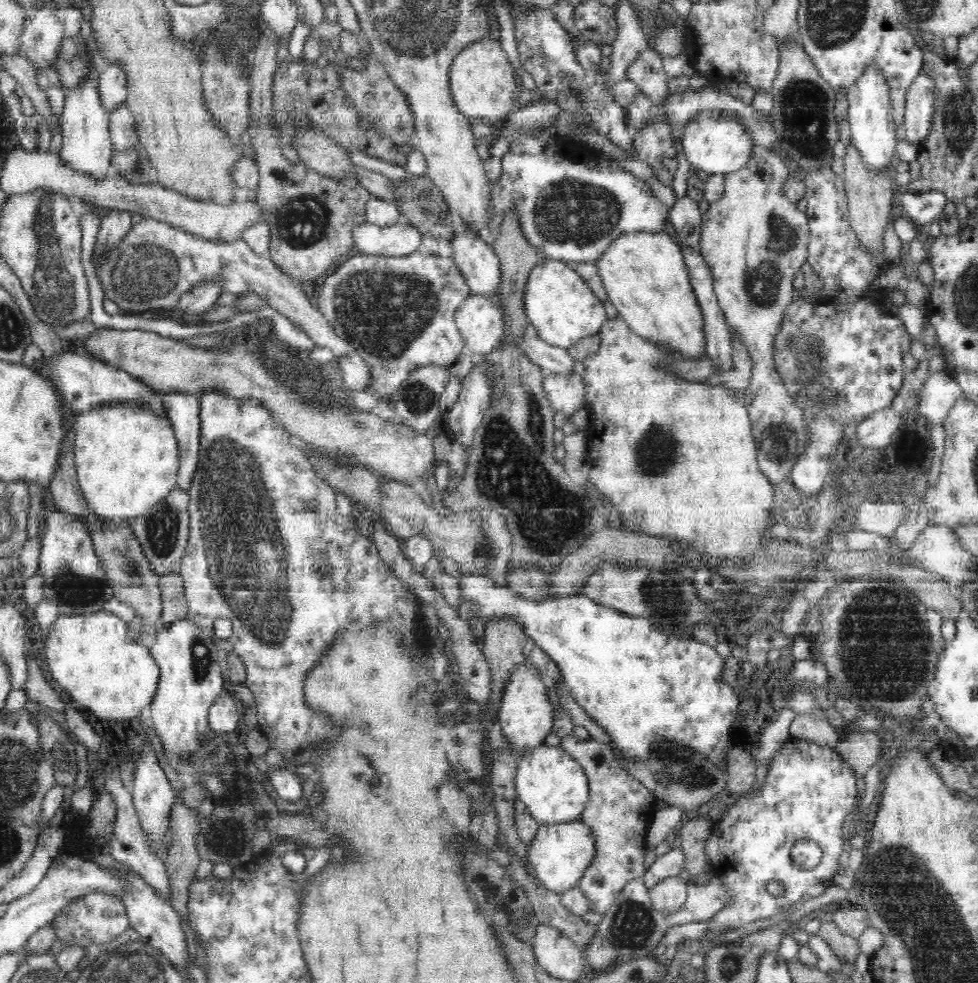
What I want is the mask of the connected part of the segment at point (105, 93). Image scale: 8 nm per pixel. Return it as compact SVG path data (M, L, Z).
M111 62L104 72L98 74L97 78L102 107L111 113L128 98L126 71L122 64Z

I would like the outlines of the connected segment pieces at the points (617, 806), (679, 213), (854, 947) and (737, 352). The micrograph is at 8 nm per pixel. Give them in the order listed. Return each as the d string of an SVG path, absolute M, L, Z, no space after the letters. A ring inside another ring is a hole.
M554 709L553 712L552 731L556 736L560 736L560 747L583 766L589 782L589 800L581 817L594 829L598 854L592 860L592 866L587 868L586 874L579 880L577 887L585 892L590 911L606 914L623 886L630 880L638 880L646 874L644 862L647 850L644 840L646 830L658 809L658 798L646 785L616 763L607 744L592 743L573 737L571 732L574 724L571 718L563 710Z
M688 196L677 200L669 212L669 220L678 234L678 242L698 252L702 218L698 203Z
M831 918L823 921L816 935L819 935L824 942L831 946L833 953L838 958L843 958L850 964L856 962L856 958L858 958L858 954L861 952L858 939L845 935Z
M732 331L731 336L733 348L731 369L717 372L709 381L713 385L723 384L727 388L734 388L736 392L744 392L750 384L753 364L740 335Z

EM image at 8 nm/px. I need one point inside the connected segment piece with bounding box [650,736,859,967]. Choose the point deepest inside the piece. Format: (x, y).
(809, 791)

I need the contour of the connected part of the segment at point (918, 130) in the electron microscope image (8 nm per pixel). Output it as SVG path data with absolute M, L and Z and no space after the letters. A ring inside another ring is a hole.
M923 70L909 86L902 124L905 128L906 141L920 144L928 136L935 107L934 91L933 78Z

